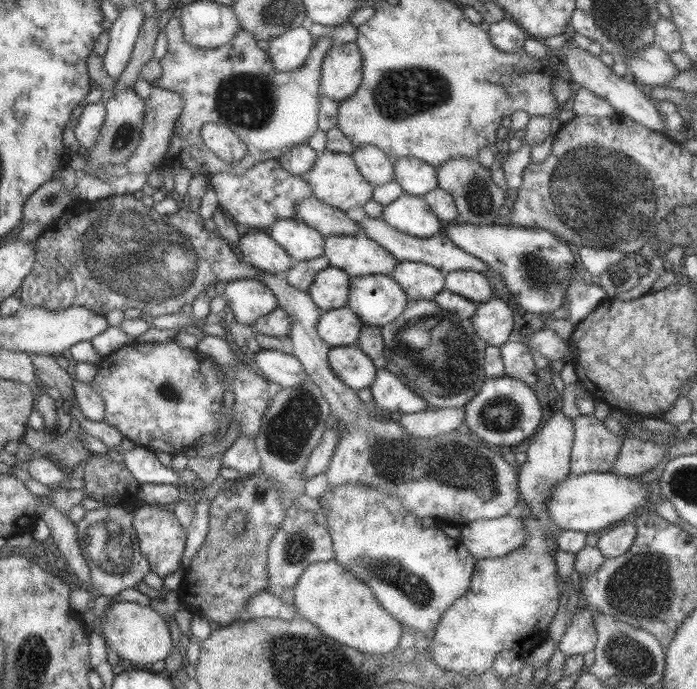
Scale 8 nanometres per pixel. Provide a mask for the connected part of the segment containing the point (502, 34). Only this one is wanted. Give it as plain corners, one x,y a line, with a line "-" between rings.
507,17
490,24
487,30
491,45
505,54
517,52
522,48
523,41
529,37
518,24

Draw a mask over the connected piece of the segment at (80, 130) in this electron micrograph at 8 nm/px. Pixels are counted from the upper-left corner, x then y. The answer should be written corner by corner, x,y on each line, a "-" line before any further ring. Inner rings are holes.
101,101
96,103
83,102
83,112
77,117
77,125
73,128
73,135
78,143
86,150
95,141
99,128
105,120
105,108

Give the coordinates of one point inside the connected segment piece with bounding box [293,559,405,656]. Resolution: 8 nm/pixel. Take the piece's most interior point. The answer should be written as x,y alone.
339,605

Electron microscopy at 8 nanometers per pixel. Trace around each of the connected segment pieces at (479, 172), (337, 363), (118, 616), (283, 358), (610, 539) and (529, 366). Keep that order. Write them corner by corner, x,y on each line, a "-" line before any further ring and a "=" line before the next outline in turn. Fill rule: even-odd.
453,158
436,168
437,187
449,193
456,206
457,216
453,222
469,222
477,226
494,224
497,210
505,199
505,190
493,184
489,171
481,167
475,158
=
356,344
329,347
327,358
333,374
354,391
371,386
375,380
376,366
=
135,602
111,603
105,610
101,623
102,637
106,644
115,650
120,658
129,660
135,668
140,665
153,664
169,655
171,638
168,625
150,605
139,605
=
261,348
256,352
252,365
263,378
279,384
282,389
294,388
306,379
299,360
276,349
=
628,521
617,523
612,530
601,534
596,548
604,559
623,555
633,545
636,536
635,524
=
512,337
505,341
499,350
505,375
521,379
521,382
533,386
536,382
537,368
533,365
528,346
521,340

